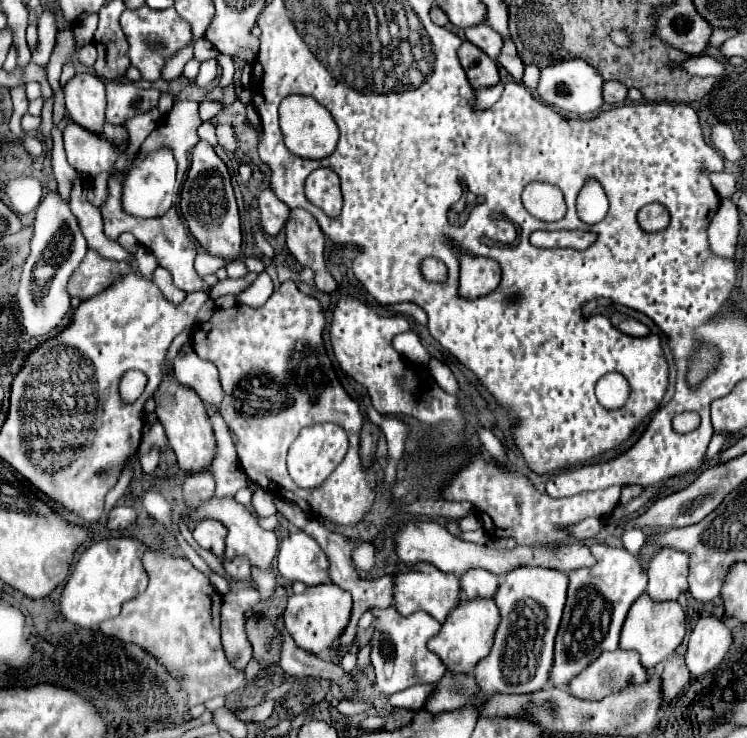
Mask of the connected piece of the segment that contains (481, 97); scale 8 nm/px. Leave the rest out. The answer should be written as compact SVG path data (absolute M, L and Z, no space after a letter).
M499 81L497 85L483 87L483 89L479 89L479 93L477 93L477 105L479 105L481 109L487 109L487 107L491 107L491 105L501 97L501 93L503 93L503 83L501 83L501 81Z

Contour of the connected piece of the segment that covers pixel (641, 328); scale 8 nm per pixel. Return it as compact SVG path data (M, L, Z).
M627 319L627 321L619 323L619 327L617 327L617 329L619 329L621 333L625 333L625 335L635 335L635 337L649 335L649 329L647 329L643 323L635 321L635 319Z

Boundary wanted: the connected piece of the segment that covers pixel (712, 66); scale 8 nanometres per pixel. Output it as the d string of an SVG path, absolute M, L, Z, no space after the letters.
M697 55L693 57L691 61L687 61L683 65L691 75L721 75L725 71L725 63L721 59L715 59L715 57L709 57L709 55Z

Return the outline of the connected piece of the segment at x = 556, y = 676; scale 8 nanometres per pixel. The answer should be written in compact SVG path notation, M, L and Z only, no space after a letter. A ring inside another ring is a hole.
M593 545L593 555L597 557L595 567L579 569L579 571L569 573L571 583L569 583L569 593L567 593L563 619L561 619L561 625L559 625L559 631L557 631L557 637L555 637L553 669L549 673L549 683L553 687L561 687L561 689L567 687L569 681L573 677L577 677L577 673L581 673L581 669L591 665L603 651L615 651L619 647L619 633L621 633L623 621L625 621L631 605L635 603L635 599L647 587L647 573L637 563L635 555L627 553L625 549L617 549L617 547L609 547L609 545Z

